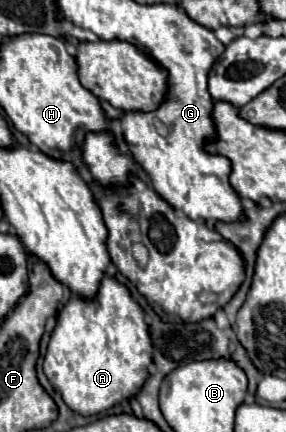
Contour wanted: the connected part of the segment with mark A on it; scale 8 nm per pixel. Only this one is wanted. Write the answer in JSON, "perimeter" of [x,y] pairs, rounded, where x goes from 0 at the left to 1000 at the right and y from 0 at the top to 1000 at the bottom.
{"perimeter":[[[364,639],[322,699],[245,685],[210,713],[154,829],[154,866],[245,949],[287,963],[329,963],[427,926],[469,921],[517,875],[524,838],[531,787],[497,713],[420,653]]]}

